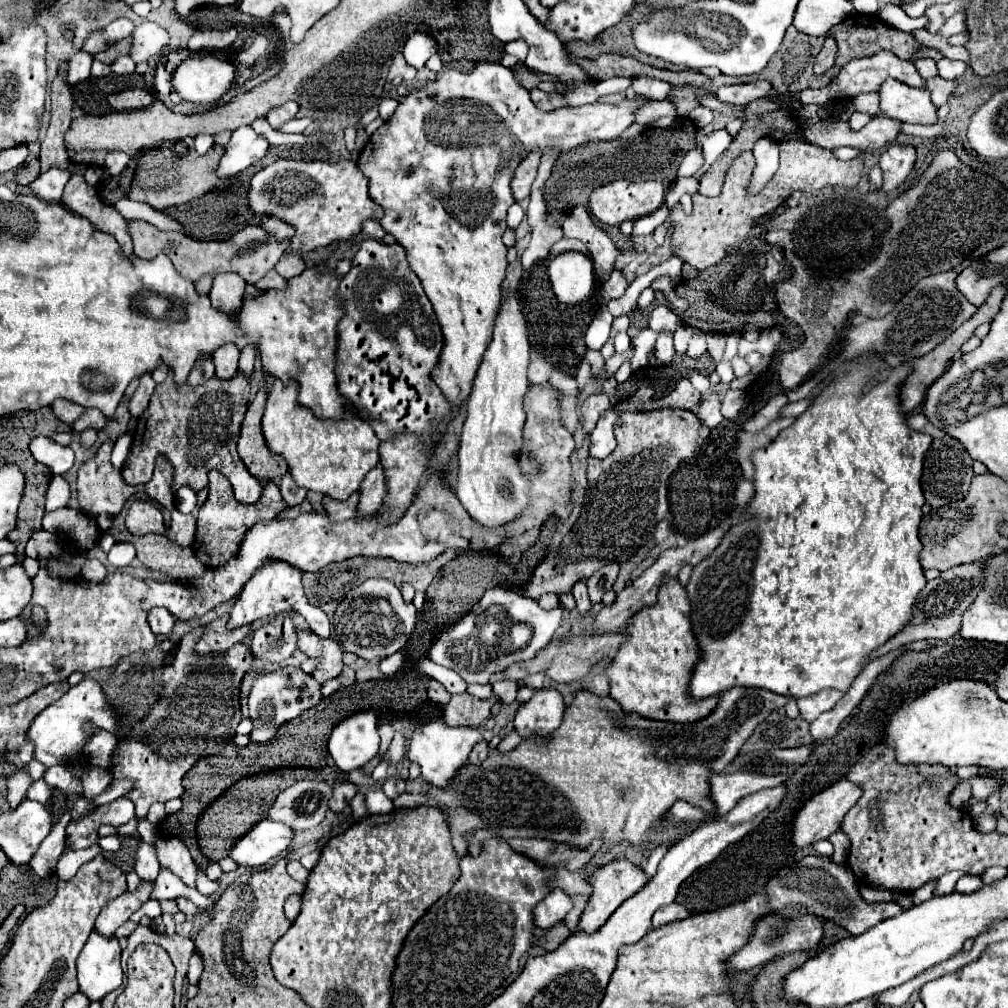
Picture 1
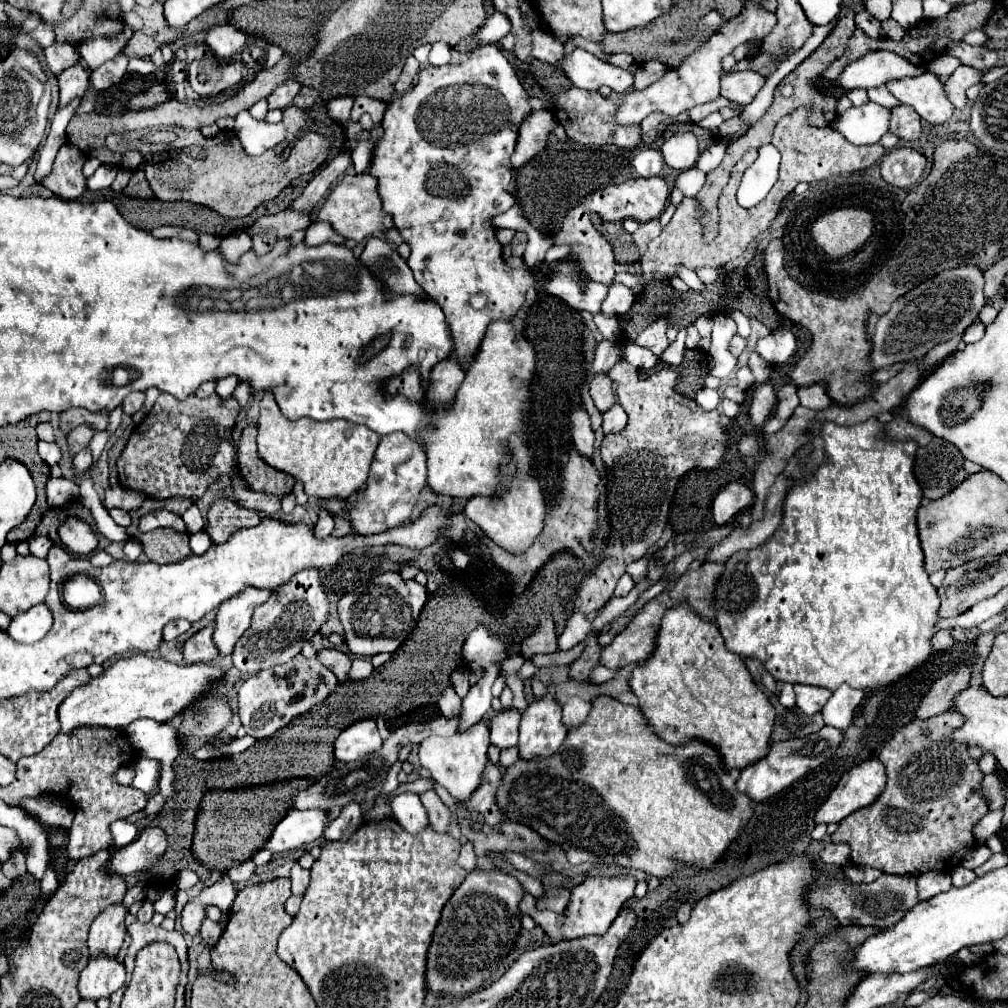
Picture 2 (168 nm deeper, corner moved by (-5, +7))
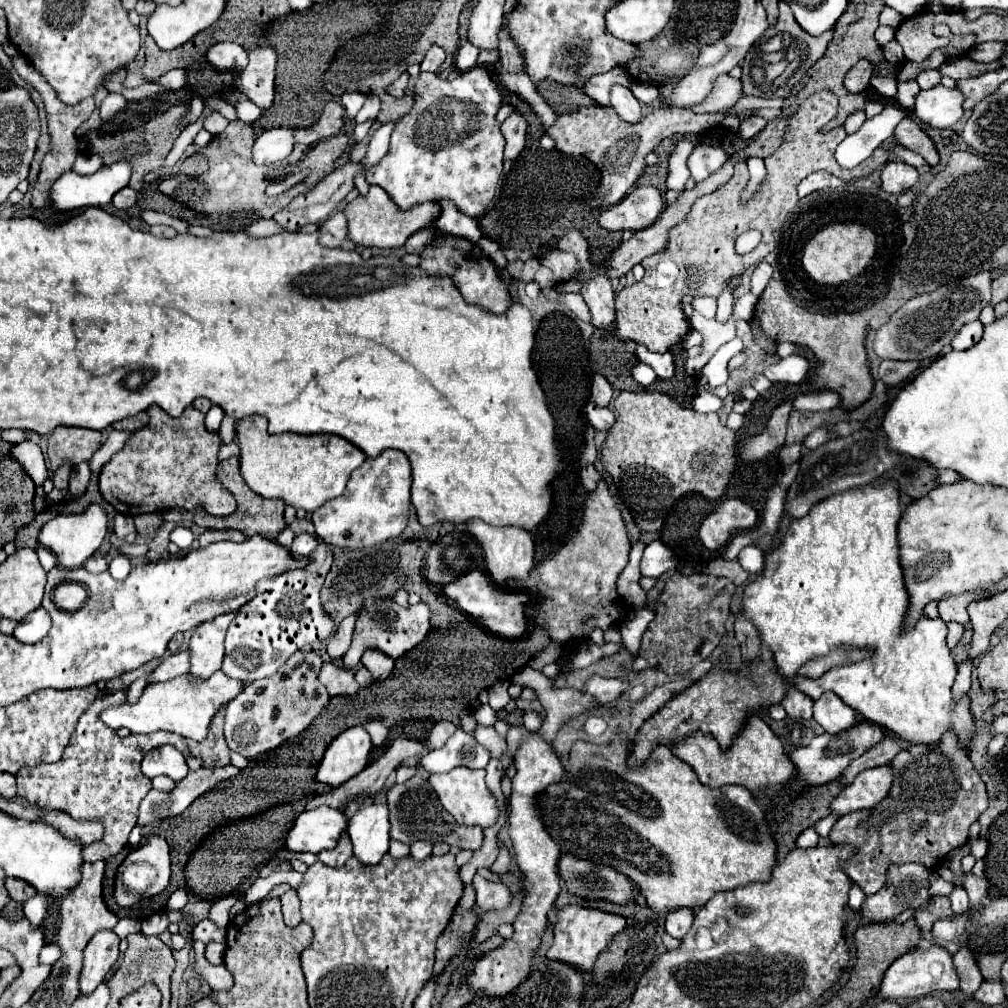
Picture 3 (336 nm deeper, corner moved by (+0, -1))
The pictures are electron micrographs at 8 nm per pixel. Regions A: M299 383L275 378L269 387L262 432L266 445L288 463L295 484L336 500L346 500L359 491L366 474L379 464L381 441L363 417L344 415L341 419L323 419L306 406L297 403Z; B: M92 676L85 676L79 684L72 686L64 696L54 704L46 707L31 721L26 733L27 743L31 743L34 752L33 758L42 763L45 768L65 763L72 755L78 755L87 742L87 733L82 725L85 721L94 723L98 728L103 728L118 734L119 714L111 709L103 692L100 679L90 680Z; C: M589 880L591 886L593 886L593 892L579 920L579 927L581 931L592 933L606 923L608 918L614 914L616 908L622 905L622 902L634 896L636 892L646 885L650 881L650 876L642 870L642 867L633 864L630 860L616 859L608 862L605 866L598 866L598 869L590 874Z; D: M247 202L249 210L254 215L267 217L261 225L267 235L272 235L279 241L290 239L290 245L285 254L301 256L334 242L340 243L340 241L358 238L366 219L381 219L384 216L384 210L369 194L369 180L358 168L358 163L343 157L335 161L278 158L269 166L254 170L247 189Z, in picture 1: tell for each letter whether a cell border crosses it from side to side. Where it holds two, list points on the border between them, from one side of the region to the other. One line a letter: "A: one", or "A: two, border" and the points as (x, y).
A: one
B: one
C: one
D: two, border (267, 217), (271, 216), (285, 221), (291, 226), (294, 232), (290, 239)

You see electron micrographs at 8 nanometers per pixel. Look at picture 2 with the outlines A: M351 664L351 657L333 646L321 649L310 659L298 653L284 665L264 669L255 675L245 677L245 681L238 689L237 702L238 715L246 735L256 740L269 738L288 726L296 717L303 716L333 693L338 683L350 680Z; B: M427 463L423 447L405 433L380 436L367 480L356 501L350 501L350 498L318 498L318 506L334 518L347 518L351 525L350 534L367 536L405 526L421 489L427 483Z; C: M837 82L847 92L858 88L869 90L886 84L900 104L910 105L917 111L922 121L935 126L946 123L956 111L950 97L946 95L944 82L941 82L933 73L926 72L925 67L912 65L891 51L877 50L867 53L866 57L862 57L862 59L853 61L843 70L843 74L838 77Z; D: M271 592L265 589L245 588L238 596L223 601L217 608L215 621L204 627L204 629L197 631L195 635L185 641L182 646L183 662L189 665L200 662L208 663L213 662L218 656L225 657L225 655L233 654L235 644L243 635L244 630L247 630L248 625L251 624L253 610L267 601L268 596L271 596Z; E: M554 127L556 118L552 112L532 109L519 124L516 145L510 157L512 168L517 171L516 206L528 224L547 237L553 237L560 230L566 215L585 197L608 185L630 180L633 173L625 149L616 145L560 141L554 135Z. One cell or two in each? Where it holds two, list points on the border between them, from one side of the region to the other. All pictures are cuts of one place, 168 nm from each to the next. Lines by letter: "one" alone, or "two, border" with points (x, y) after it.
A: two, border (317, 656), (318, 660), (334, 674), (338, 682)
B: one
C: two, border (924, 70), (916, 76), (903, 76), (886, 84)
D: two, border (214, 621), (211, 639), (219, 655)
E: two, border (553, 132), (546, 138), (543, 147), (516, 170)

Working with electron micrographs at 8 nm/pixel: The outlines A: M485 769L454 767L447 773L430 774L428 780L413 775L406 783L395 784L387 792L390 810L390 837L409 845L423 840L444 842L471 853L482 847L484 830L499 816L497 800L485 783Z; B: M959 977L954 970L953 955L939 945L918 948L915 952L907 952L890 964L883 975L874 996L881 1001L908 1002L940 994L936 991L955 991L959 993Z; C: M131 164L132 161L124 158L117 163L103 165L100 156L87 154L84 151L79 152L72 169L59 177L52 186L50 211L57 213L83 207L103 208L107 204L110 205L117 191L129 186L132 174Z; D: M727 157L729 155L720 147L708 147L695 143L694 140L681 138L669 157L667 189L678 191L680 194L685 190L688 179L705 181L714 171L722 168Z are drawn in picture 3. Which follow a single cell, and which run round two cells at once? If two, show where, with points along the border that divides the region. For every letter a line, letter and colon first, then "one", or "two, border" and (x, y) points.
A: two, border (428, 780), (428, 784), (437, 795), (439, 803), (460, 824), (478, 825), (483, 830)
B: one
C: two, border (103, 165), (89, 174), (80, 174), (70, 170)
D: two, border (696, 143), (686, 162), (686, 167), (691, 177)

